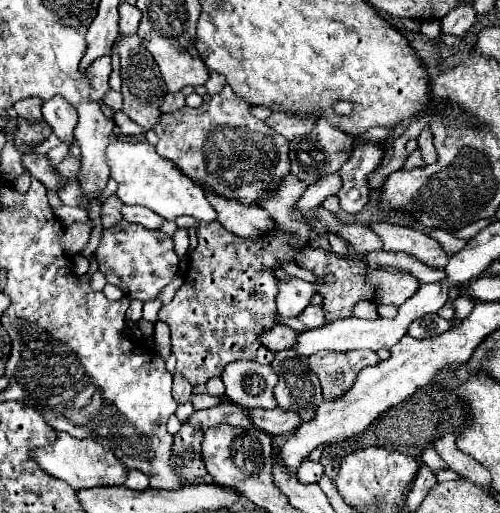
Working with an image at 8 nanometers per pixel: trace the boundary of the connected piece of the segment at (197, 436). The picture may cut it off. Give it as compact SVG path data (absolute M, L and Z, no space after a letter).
M183 424L175 434L171 462L173 468L177 468L177 474L185 480L207 476L207 470L201 462L201 438L203 432L199 428L193 428L191 424Z

